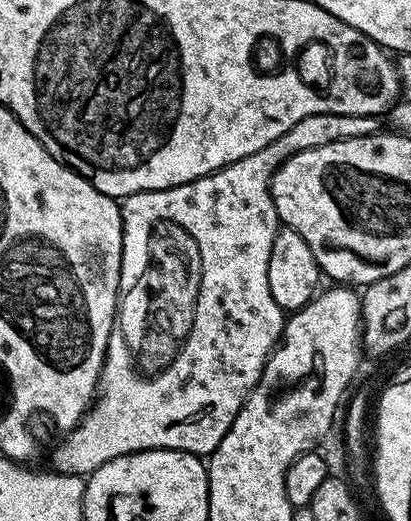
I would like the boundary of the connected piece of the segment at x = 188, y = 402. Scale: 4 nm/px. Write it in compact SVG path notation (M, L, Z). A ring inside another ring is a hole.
M336 113L309 115L304 117L304 121L296 121L296 125L288 129L288 133L276 137L272 145L264 145L264 149L236 161L231 167L223 167L221 171L215 171L212 175L194 179L179 187L169 187L163 191L141 191L135 195L125 196L121 200L122 272L118 286L118 309L114 312L114 327L110 331L110 340L106 346L106 360L102 362L102 375L98 379L96 398L91 402L90 410L82 416L82 420L65 432L66 439L59 441L49 463L53 470L60 475L88 477L96 469L100 469L100 465L121 455L132 455L135 451L183 451L199 457L213 455L220 441L224 441L224 433L228 433L232 421L236 421L236 413L240 413L244 401L260 381L270 354L274 352L282 338L284 312L280 305L276 305L272 289L268 289L268 257L272 257L272 241L276 241L280 230L276 205L270 196L270 179L276 168L288 157L304 149L323 147L341 139L375 134L379 130L378 123L377 118L369 115Z

